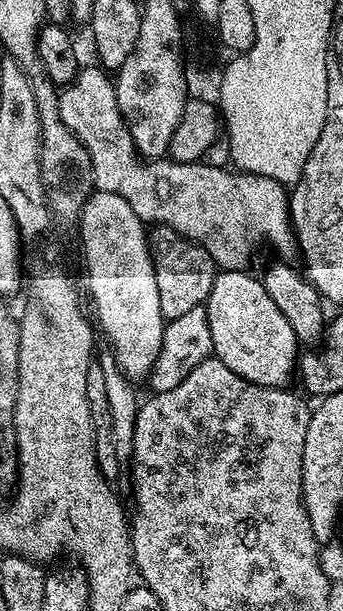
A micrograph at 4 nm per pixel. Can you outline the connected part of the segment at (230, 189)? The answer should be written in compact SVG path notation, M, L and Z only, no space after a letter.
M93 65L86 69L85 66L78 68L73 81L60 90L57 110L61 122L81 140L89 153L93 184L100 192L117 193L127 199L127 203L131 203L131 211L135 211L141 221L166 225L182 233L189 241L196 241L209 252L211 259L221 269L245 269L261 240L265 240L281 256L278 258L293 259L289 257L298 256L297 237L293 234L293 221L289 218L289 193L286 186L263 175L234 171L229 167L211 167L200 160L142 159L133 146L129 129L119 111L114 78L104 68Z

